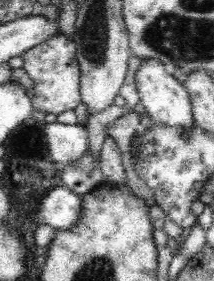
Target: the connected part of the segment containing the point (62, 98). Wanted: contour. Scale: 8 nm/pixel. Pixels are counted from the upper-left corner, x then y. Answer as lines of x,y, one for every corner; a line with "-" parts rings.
56,35
23,53
21,68
33,81
33,97
31,98
33,109
57,116
63,111
74,110
79,105
79,101
81,101
81,94
79,94
80,68
74,49
74,43
69,37

